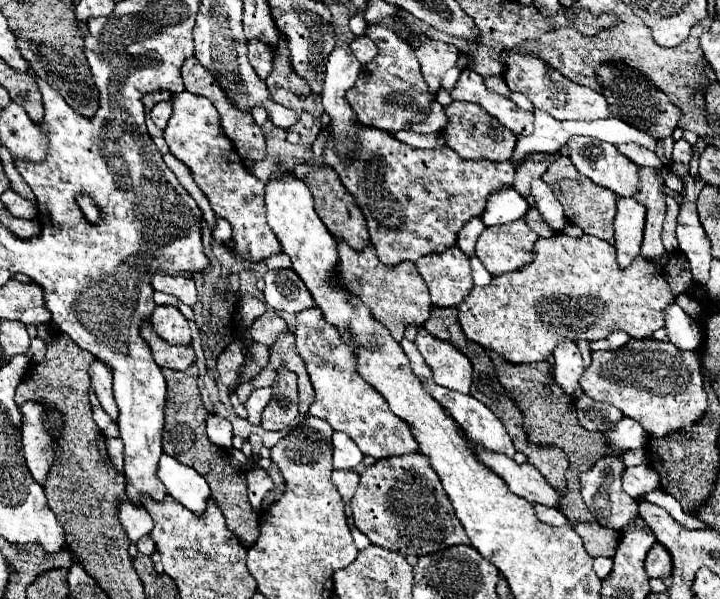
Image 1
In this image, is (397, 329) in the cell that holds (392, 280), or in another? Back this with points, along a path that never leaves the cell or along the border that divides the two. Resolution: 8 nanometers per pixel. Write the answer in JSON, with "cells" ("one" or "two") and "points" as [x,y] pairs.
{"cells":"one","points":[[400,306]]}

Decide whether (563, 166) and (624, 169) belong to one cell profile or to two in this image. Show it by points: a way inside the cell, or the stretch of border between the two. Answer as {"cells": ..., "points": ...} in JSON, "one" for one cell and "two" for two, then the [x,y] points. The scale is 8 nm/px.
{"cells":"two","points":[[566,153],[581,175],[594,181],[597,185],[601,185],[601,187],[610,189],[618,196]]}

